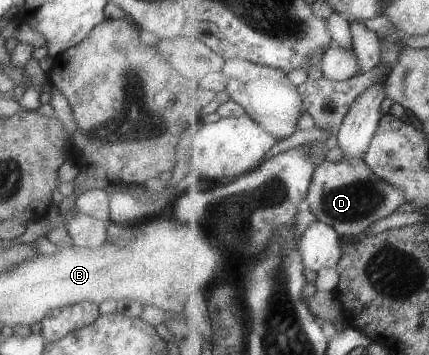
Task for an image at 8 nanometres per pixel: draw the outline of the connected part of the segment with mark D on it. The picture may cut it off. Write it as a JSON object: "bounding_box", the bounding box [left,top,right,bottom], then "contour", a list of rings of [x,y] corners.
{"bounding_box":[308,159,406,237],"contour":[[[361,159],[342,160],[340,162],[323,161],[312,174],[310,189],[308,190],[309,206],[317,215],[319,221],[332,226],[343,237],[367,233],[375,222],[396,212],[397,206],[406,203],[404,190],[383,179]]]}

